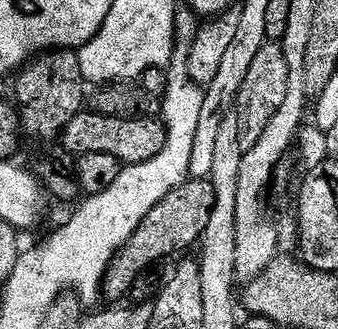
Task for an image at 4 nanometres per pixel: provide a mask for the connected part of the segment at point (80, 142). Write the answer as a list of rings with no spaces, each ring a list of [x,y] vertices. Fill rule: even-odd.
[[[78,114],[61,130],[60,145],[71,150],[75,156],[108,154],[123,164],[146,161],[161,149],[166,140],[166,131],[161,121],[149,122],[151,119],[146,116],[115,114]]]

